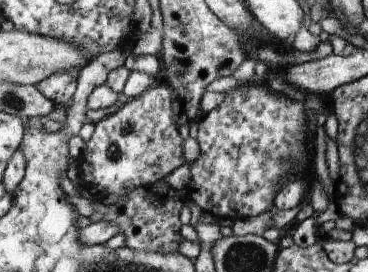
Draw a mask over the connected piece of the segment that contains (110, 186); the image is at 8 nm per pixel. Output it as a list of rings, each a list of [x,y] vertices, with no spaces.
[[[157,83],[143,96],[126,103],[118,113],[103,118],[95,125],[94,135],[85,143],[80,159],[88,176],[88,185],[99,190],[102,198],[110,195],[123,197],[128,191],[163,180],[164,175],[168,175],[172,169],[184,165],[186,161],[182,159],[182,137],[176,131],[172,115],[172,93],[166,85]]]

